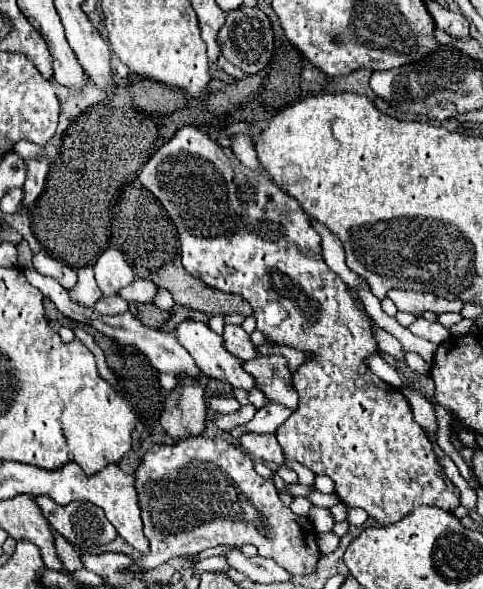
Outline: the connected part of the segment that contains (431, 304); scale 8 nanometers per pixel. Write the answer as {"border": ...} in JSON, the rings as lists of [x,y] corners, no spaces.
{"border":[[[391,288],[387,292],[387,298],[391,298],[401,312],[409,312],[409,314],[417,314],[425,310],[431,310],[437,314],[461,312],[463,308],[461,300],[445,300],[433,292],[411,292],[411,290],[401,290],[401,288]]]}

